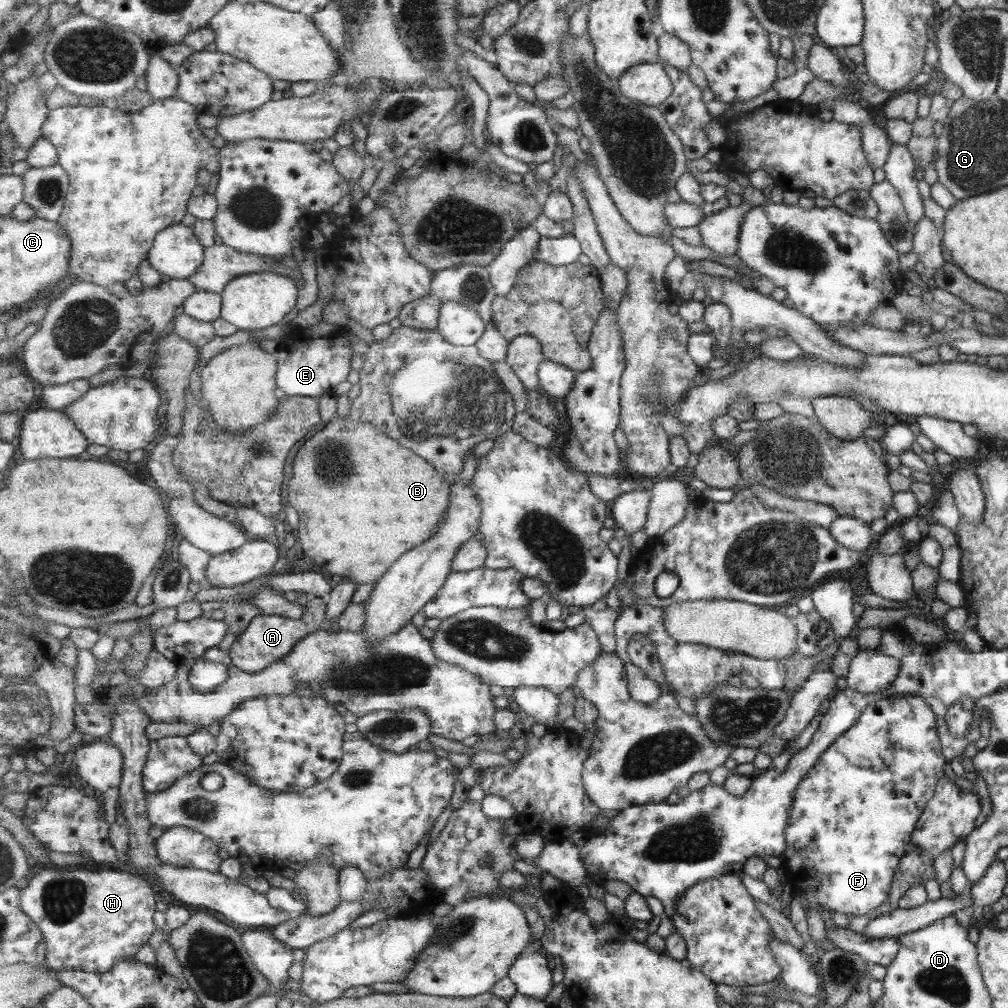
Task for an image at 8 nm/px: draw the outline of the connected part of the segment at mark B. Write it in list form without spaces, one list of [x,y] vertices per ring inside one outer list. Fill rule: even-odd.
[[[339,418],[337,422],[330,423],[322,433],[316,433],[308,441],[302,444],[294,456],[292,467],[295,467],[293,480],[288,483],[288,505],[293,507],[301,516],[301,526],[297,532],[299,544],[304,554],[307,554],[314,561],[314,567],[323,571],[328,576],[337,575],[343,579],[353,579],[358,584],[371,584],[383,579],[383,576],[403,557],[403,552],[409,552],[422,542],[430,540],[438,526],[442,524],[443,517],[446,517],[447,509],[451,508],[450,494],[451,486],[445,482],[445,477],[441,475],[436,466],[430,460],[421,458],[414,451],[402,446],[390,436],[385,436],[381,431],[377,431],[371,422],[358,421],[354,419],[345,420]]]

